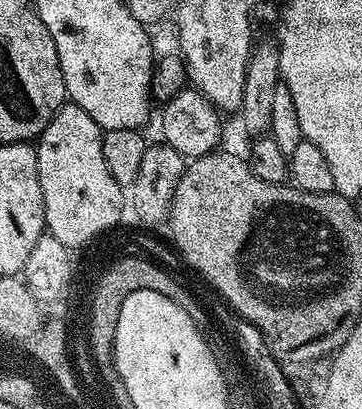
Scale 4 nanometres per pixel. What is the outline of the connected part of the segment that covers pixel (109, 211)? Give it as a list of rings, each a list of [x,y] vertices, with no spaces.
[[[66,104],[57,109],[57,115],[36,139],[37,171],[45,205],[45,225],[48,233],[53,234],[62,243],[81,242],[90,232],[99,231],[101,226],[118,225],[123,187],[114,180],[111,172],[107,172],[107,160],[103,160],[102,133],[101,127],[95,124],[95,120],[91,120],[91,116],[87,116],[87,112],[83,112],[83,108]]]

